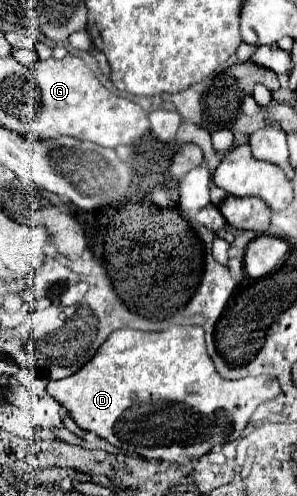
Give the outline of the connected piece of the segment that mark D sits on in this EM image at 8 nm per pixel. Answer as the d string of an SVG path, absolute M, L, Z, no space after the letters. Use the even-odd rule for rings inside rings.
M173 325L165 331L135 331L135 329L119 329L115 333L109 335L109 339L97 349L95 357L77 373L73 373L71 377L59 379L59 381L51 381L47 383L47 393L59 401L61 407L67 409L67 413L71 415L71 419L83 429L83 431L93 431L97 437L109 441L111 445L123 449L123 451L133 451L145 459L155 459L155 461L169 461L169 463L183 463L187 459L199 459L201 455L209 453L215 445L225 443L225 441L233 441L241 435L241 431L245 429L247 421L251 419L253 411L263 403L269 401L271 397L279 395L279 383L273 381L273 377L243 377L237 381L227 381L223 377L219 377L211 357L205 351L205 339L203 339L203 329L201 327L183 327L183 325Z

